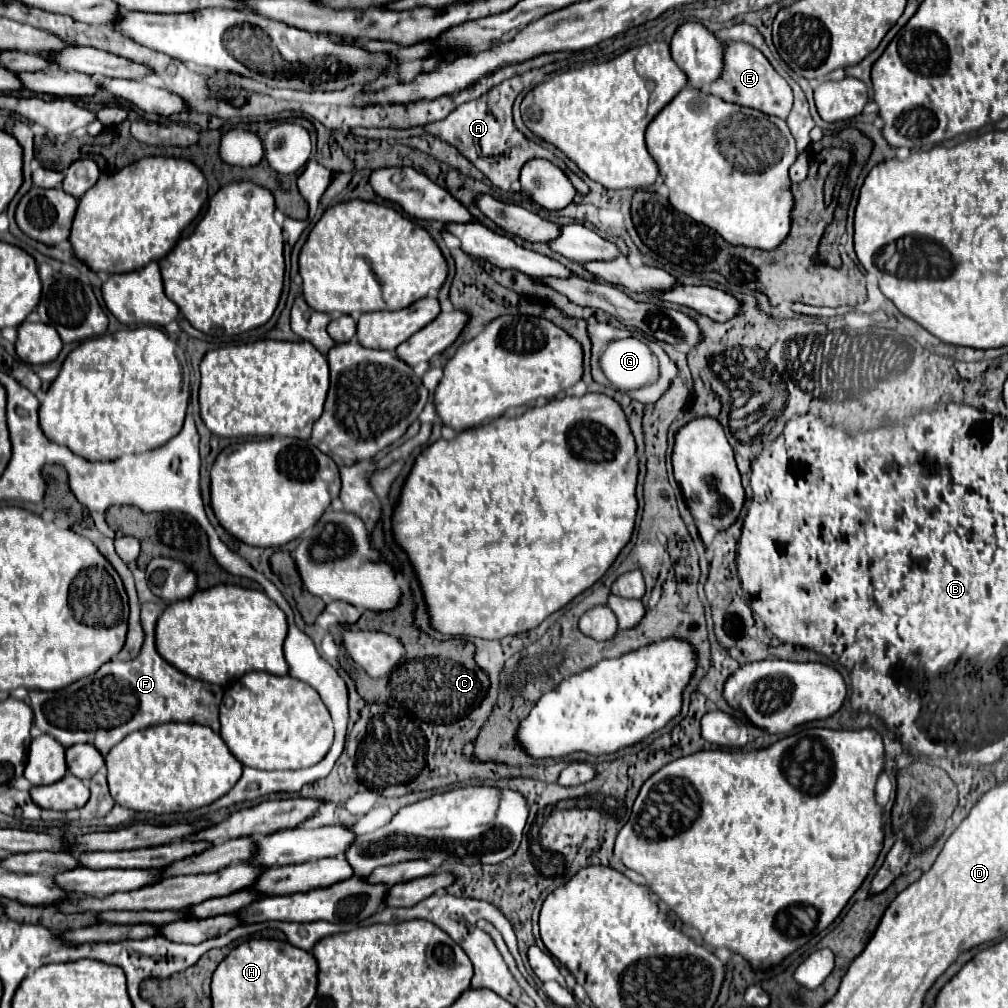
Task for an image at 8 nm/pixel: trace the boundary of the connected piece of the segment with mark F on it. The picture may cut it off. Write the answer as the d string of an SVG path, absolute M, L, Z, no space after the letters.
M142 603L140 621L144 629L144 645L136 659L112 659L94 675L84 677L62 691L30 691L34 725L42 733L52 735L64 747L74 743L90 743L102 755L106 755L128 733L158 723L202 723L218 733L218 707L222 701L222 687L192 679L158 655L154 645L154 629L162 611L164 607L160 603Z

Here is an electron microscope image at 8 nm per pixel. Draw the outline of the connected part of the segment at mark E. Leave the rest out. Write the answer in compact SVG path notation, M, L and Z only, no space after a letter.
M720 41L724 45L724 71L718 81L710 85L710 93L724 101L764 111L766 115L778 115L786 119L792 109L792 89L784 77L780 77L768 59L750 43L744 41Z

